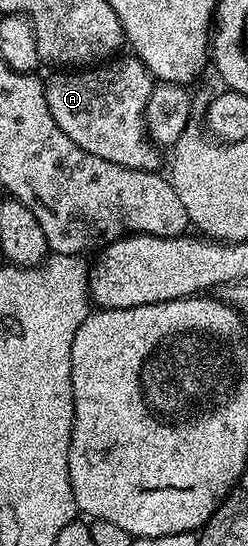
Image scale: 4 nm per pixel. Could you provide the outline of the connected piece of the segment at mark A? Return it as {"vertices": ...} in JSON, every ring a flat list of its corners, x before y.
{"vertices":[[135,55,120,56,113,56,91,67,76,67,71,71,52,71,44,81,46,107,50,107,50,115,54,115,54,123,58,123,58,127,62,127,62,131,66,131,66,135,70,135,70,139,78,143,78,147,82,147,82,151,90,151,90,155,98,155,98,159,106,159,122,167,156,171,161,168,161,150,150,140,146,128,148,100,154,88,154,78]]}

